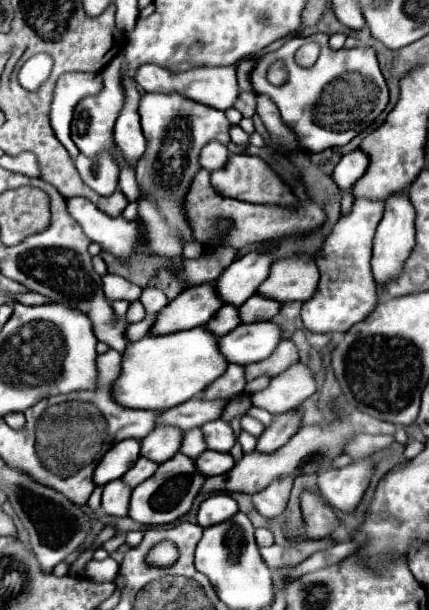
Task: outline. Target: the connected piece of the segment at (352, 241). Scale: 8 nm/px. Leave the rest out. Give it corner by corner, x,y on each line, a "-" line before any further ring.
355,198
351,210
339,218
333,226
333,232
323,240
317,258
321,272
319,286
315,294
303,302
301,318
309,332
327,334
327,332
347,332
353,324
367,318
377,306
379,298
375,292
375,280
371,274
371,246
377,224
383,218
385,198

